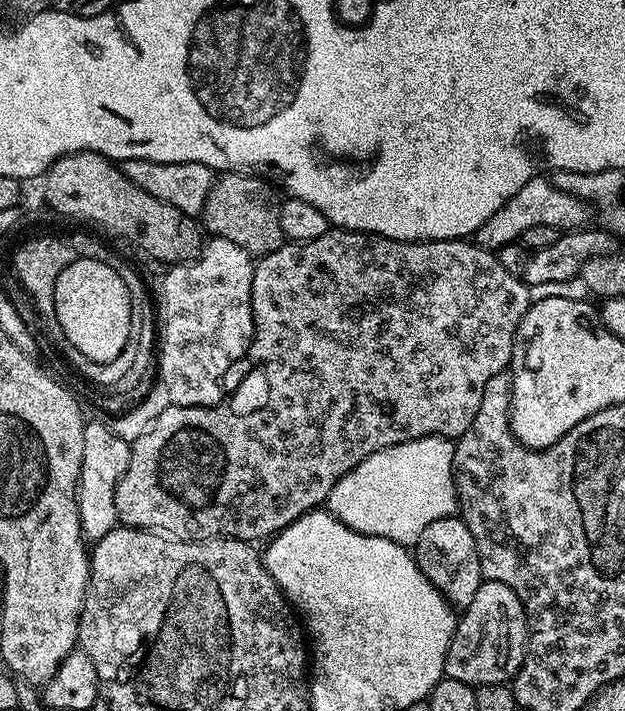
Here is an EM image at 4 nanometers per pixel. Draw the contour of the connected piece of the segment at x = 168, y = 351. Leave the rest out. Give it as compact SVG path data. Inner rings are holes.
M212 236L203 241L200 255L181 260L167 269L160 280L160 297L156 300L156 316L160 319L160 364L158 380L170 394L170 404L183 408L211 408L221 403L220 383L224 375L248 355L252 335L256 333L252 313L254 257L242 246L234 246L230 238Z

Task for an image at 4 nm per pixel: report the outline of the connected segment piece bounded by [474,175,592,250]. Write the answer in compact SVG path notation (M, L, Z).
M539 175L530 182L526 182L526 186L522 186L522 190L518 190L518 194L514 194L514 198L505 202L502 210L494 210L494 214L490 214L490 218L486 218L486 222L482 222L474 240L482 248L499 250L508 244L517 243L520 236L526 234L526 230L531 230L533 226L580 230L587 225L584 223L592 216L592 212L588 208L591 208L589 201L579 200L574 194L566 194L562 190L558 190L558 186L554 186L551 179Z

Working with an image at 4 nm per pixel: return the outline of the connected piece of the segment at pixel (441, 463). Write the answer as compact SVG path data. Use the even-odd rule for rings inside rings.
M423 436L417 440L407 440L394 448L383 448L364 459L362 464L354 466L334 486L330 497L330 511L346 526L357 528L362 534L394 538L397 544L411 545L420 529L430 526L443 516L456 516L454 505L454 454L455 443L447 436L429 438Z

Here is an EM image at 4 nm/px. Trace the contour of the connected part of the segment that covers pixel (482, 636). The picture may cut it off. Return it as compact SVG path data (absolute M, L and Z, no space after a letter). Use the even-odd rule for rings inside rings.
M484 580L474 594L474 602L463 609L456 625L456 633L450 642L450 650L444 663L445 677L457 679L471 686L482 684L508 684L524 665L524 655L528 653L528 619L524 617L524 603L502 582Z

